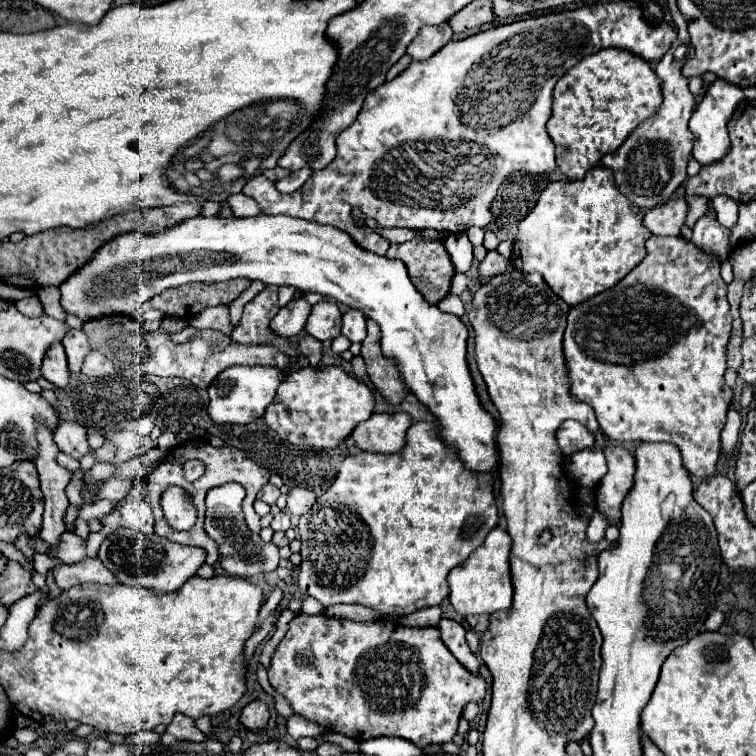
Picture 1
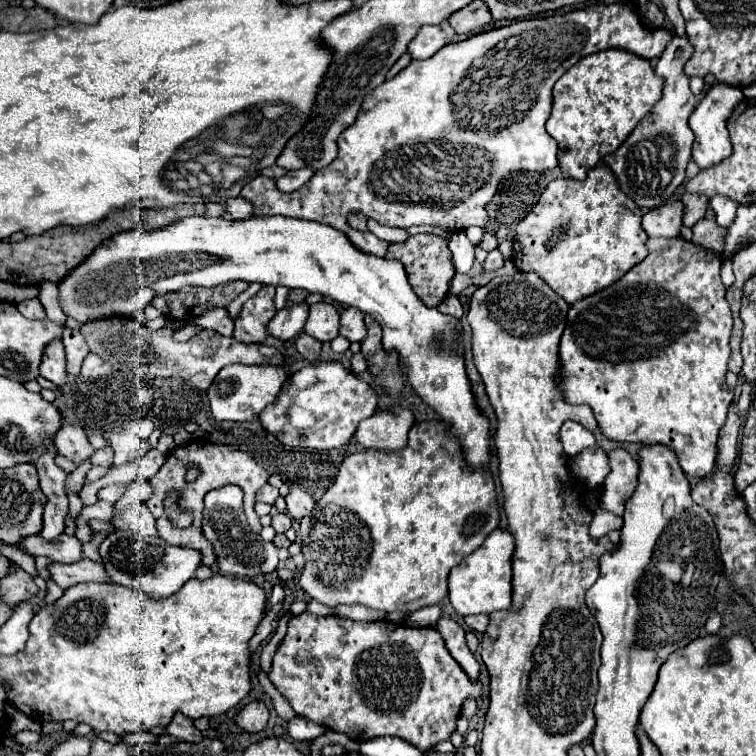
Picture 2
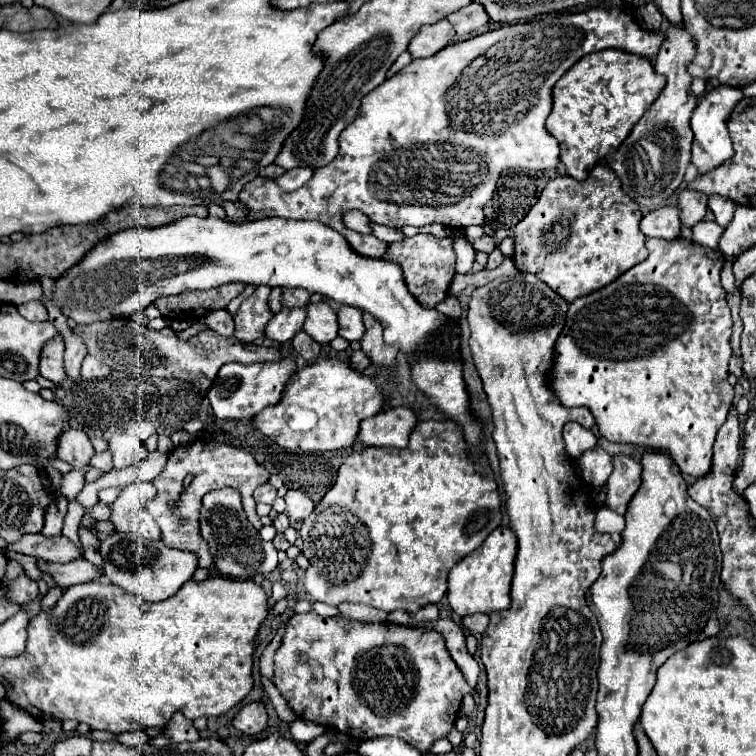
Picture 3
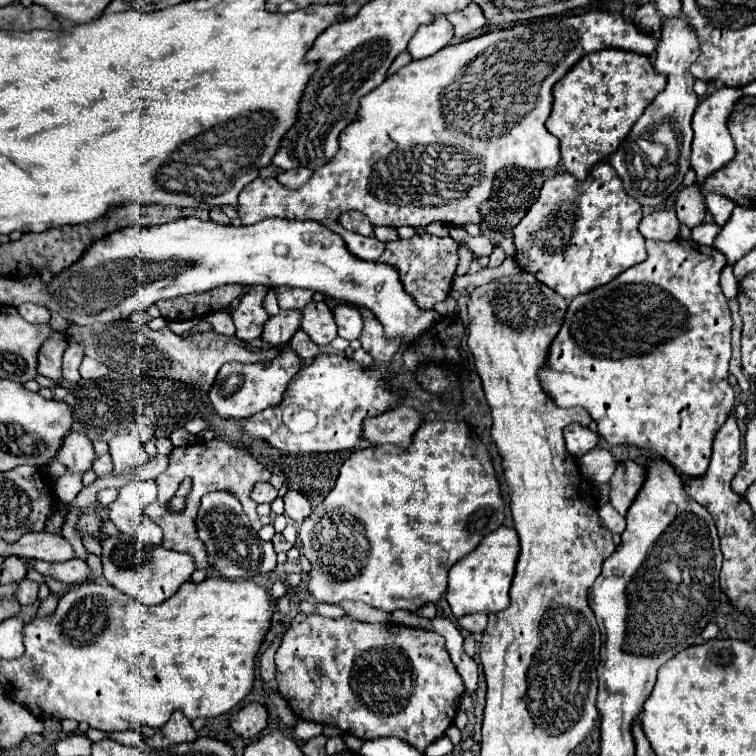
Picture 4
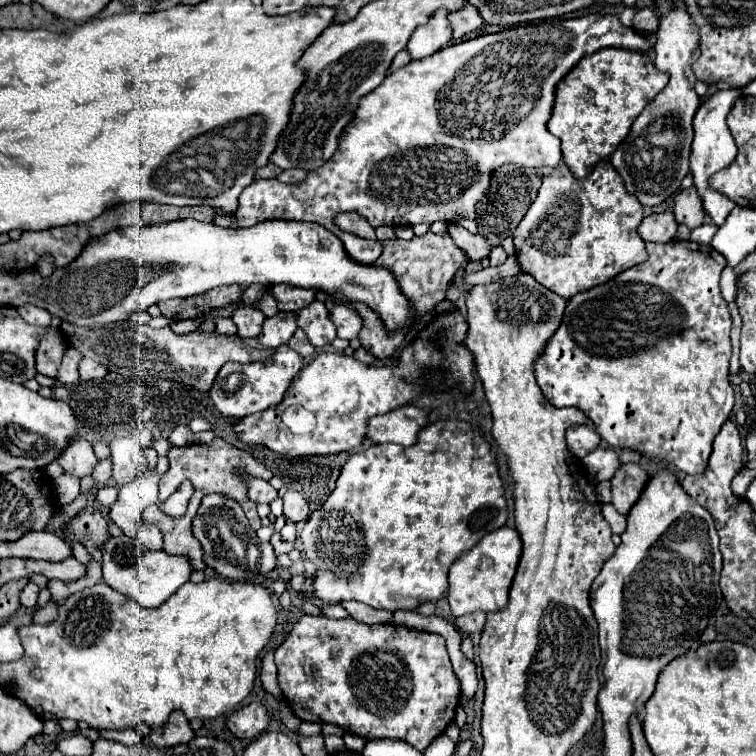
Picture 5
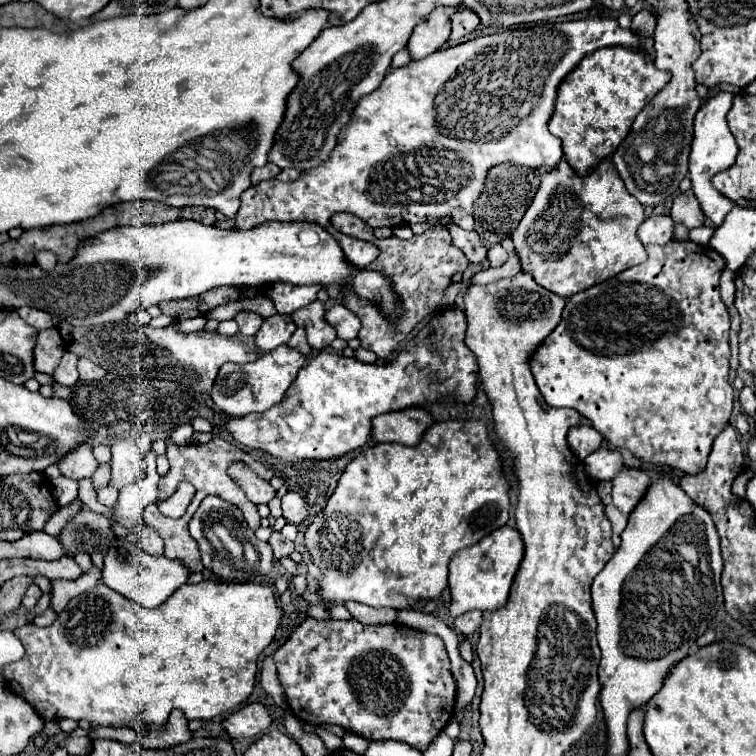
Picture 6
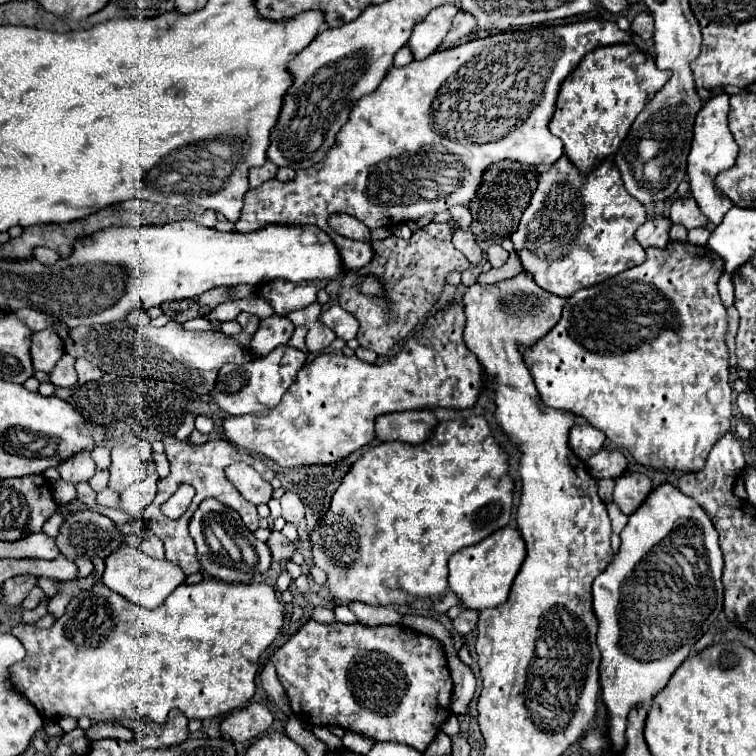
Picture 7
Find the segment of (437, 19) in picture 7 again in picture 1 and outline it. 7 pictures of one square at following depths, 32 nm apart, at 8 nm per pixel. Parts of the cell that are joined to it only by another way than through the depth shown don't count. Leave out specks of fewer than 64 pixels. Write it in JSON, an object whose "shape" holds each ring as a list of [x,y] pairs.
{"shape":[[[448,24],[422,28],[420,36],[416,36],[416,40],[412,40],[412,44],[406,48],[406,54],[412,60],[426,60],[434,52],[438,52],[444,44],[448,44],[452,40],[452,34],[454,32],[452,32],[452,28]]]}

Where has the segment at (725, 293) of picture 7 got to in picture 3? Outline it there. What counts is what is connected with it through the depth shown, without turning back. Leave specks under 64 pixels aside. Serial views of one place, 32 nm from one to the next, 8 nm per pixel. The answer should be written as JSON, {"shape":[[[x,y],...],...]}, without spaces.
{"shape":[[[726,260],[722,266],[722,286],[726,292],[734,290],[734,274],[732,274],[732,262]]]}

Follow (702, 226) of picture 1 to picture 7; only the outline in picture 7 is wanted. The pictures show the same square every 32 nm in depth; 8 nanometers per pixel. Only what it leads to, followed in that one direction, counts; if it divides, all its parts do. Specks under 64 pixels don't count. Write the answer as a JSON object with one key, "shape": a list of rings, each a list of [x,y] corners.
{"shape":[[[694,228],[694,230],[688,232],[688,242],[690,244],[704,246],[708,242],[708,238],[710,238],[710,230],[706,230],[706,228]]]}

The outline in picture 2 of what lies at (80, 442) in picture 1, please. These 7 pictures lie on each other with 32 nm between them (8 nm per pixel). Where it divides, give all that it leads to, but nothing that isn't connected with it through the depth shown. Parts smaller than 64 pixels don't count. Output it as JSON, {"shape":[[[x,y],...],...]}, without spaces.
{"shape":[[[62,424],[62,428],[54,436],[54,444],[58,448],[58,454],[64,454],[66,458],[74,462],[82,462],[84,458],[90,458],[94,454],[94,448],[90,446],[84,428],[74,424]]]}

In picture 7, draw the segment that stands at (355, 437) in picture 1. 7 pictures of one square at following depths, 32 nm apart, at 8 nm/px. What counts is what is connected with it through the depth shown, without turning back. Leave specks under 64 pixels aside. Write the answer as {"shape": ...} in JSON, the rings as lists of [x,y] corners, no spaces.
{"shape":[[[404,410],[394,414],[382,414],[376,418],[376,440],[380,442],[404,442],[420,444],[424,442],[432,428],[438,424],[430,410]]]}

